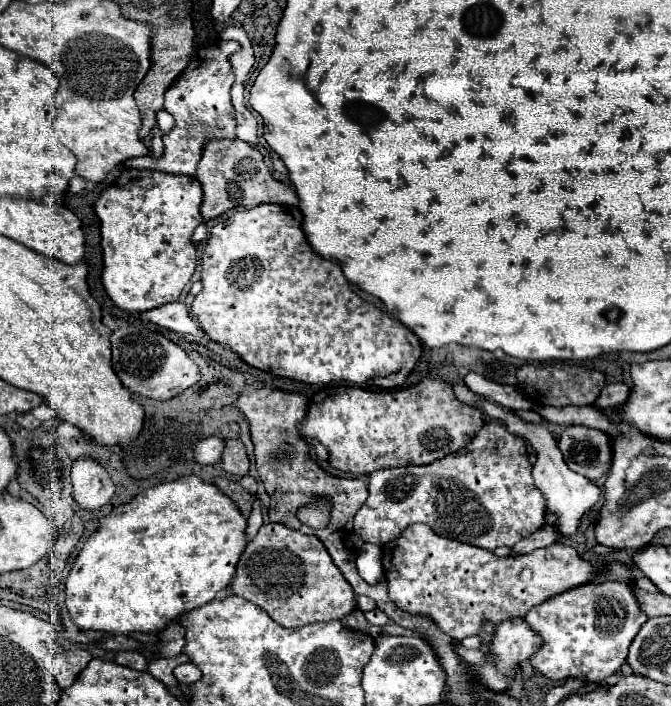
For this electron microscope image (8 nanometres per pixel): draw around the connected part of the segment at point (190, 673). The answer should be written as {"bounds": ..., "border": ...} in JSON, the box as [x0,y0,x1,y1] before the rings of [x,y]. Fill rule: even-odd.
{"bounds":[174,663,202,685],"border":[[[186,663],[174,669],[174,677],[182,683],[182,685],[192,685],[196,681],[202,679],[202,671],[194,665],[194,663]]]}

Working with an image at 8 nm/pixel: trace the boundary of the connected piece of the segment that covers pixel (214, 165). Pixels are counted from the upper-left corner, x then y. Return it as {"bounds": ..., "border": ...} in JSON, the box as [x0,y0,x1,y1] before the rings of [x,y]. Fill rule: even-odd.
{"bounds":[196,139,298,221],"border":[[[210,139],[202,149],[202,159],[198,161],[196,179],[204,189],[202,217],[204,221],[216,219],[228,209],[236,207],[254,207],[262,203],[278,205],[298,205],[298,195],[292,187],[276,181],[266,169],[264,157],[260,151],[240,139]]]}

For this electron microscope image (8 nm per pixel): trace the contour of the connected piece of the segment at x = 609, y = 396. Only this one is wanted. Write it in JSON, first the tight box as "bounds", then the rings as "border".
{"bounds":[596,383,630,409],"border":[[[612,383],[612,385],[606,385],[602,389],[596,405],[606,407],[606,409],[614,409],[614,407],[626,403],[628,395],[630,395],[630,387],[628,385],[624,385],[624,383]]]}

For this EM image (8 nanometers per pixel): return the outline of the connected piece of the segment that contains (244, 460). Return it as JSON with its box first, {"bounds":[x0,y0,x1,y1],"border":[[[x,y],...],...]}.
{"bounds":[222,439,250,475],"border":[[[226,439],[224,455],[222,455],[222,467],[226,473],[232,475],[248,475],[250,469],[250,459],[246,455],[244,443],[240,439]]]}

